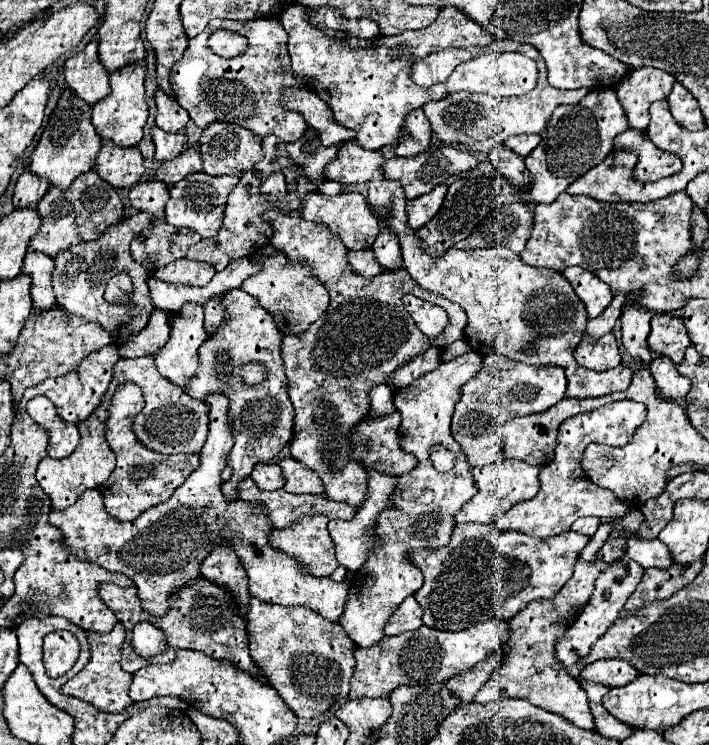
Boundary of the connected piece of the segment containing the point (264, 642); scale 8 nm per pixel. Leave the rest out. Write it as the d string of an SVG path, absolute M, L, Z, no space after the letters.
M251 596L247 632L253 660L295 716L321 716L335 702L347 698L349 678L355 668L355 642L337 622L329 622L311 608L277 606Z

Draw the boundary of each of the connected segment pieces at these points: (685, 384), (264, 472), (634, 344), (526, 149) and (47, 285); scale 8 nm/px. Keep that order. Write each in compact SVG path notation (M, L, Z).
M657 356L649 364L651 376L655 378L657 392L663 400L683 400L691 388L689 380L685 376L679 376L675 362L667 356Z
M257 464L251 472L251 478L263 490L279 490L283 486L281 468L277 464Z
M633 302L625 304L623 316L621 316L623 346L633 358L639 358L645 364L649 364L653 360L653 356L649 352L649 346L647 346L651 316L653 316L651 312L633 306Z
M533 134L533 136L511 136L505 140L505 146L511 148L513 152L517 152L519 156L527 156L539 142L541 142L541 136L537 136L537 134Z
M29 252L25 256L23 274L31 276L31 298L33 310L45 312L55 306L55 294L51 286L51 272L53 272L53 258L41 252Z

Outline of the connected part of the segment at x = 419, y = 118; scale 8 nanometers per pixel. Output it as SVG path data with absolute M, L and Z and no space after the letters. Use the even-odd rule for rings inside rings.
M415 110L407 116L403 130L405 130L405 136L401 138L399 146L395 148L397 156L411 158L429 148L431 128L429 128L429 120L425 118L425 114L421 110Z

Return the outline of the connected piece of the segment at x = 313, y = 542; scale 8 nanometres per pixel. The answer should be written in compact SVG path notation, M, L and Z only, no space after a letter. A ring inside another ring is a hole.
M323 514L299 518L287 528L271 530L271 546L295 556L311 574L329 576L339 564L335 560L335 544L327 532L329 518Z

